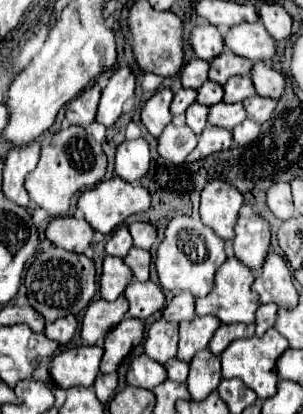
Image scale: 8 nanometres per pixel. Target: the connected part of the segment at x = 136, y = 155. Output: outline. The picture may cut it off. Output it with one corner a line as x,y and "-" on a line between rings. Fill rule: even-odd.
144,138
124,140
116,148
114,170
122,180
126,182
140,180
148,172
148,166
150,166
150,150

